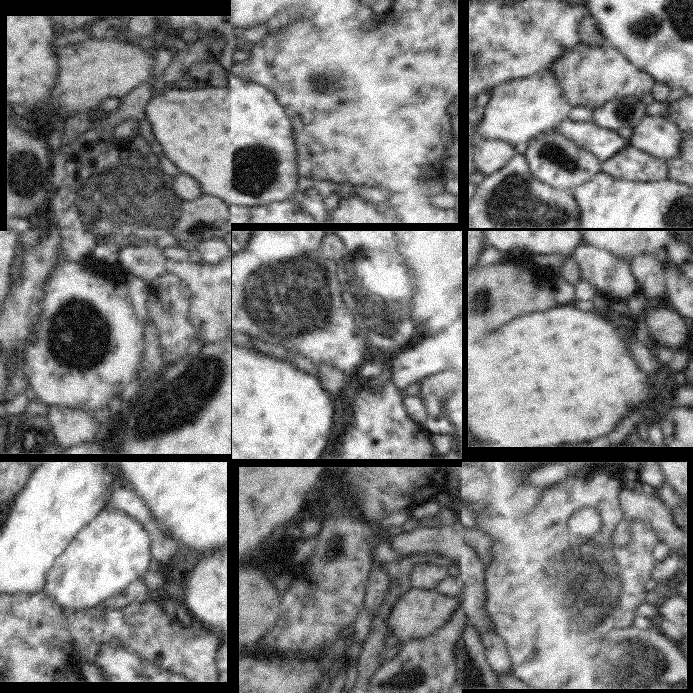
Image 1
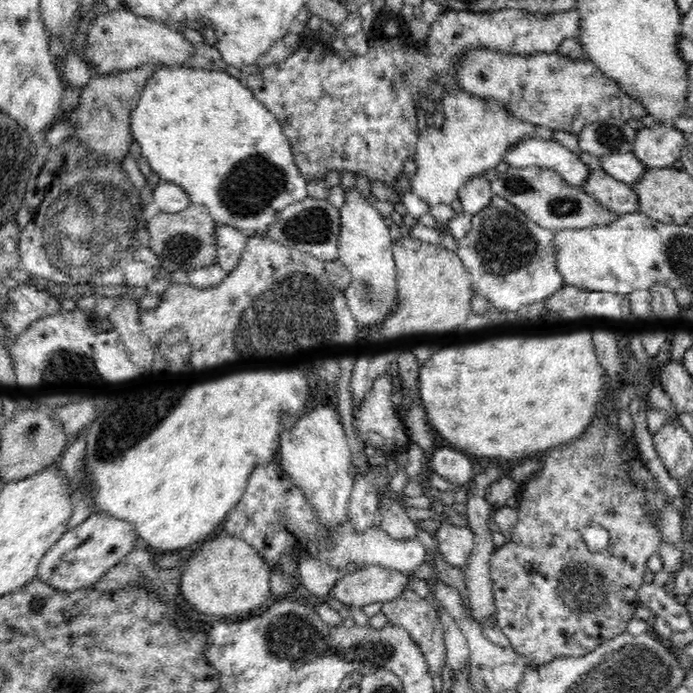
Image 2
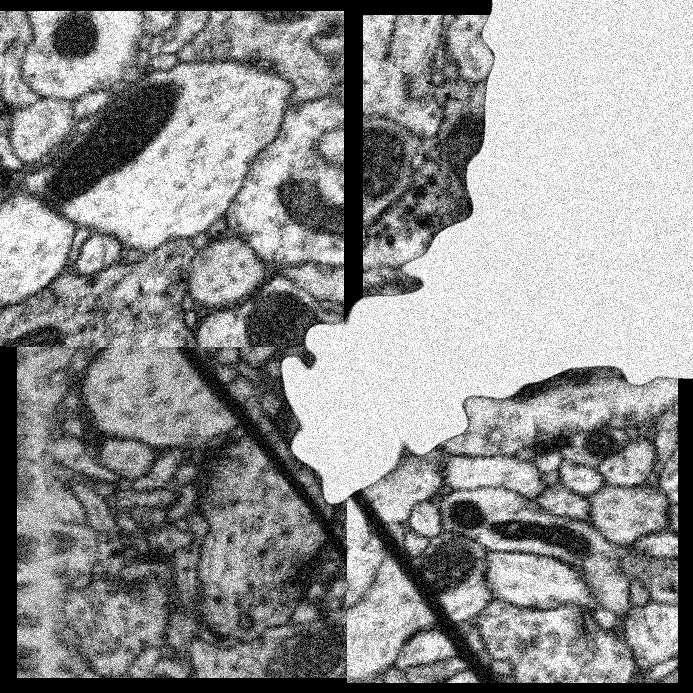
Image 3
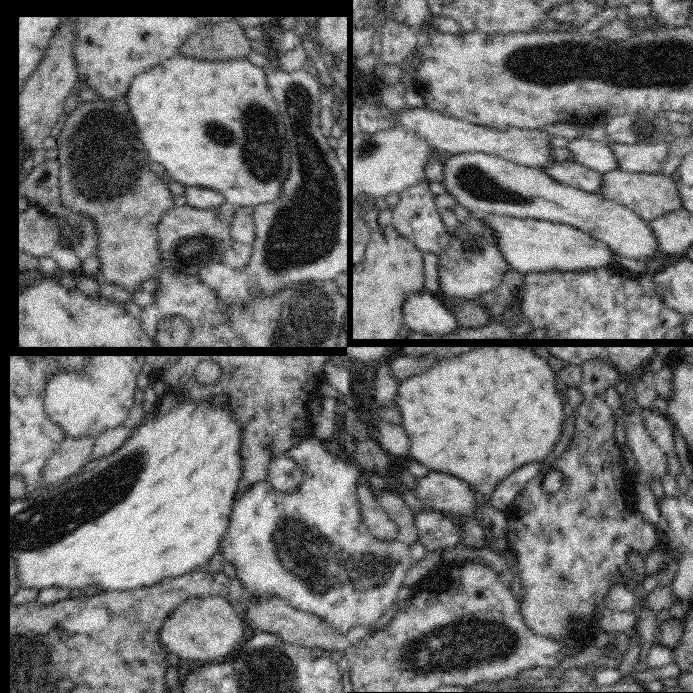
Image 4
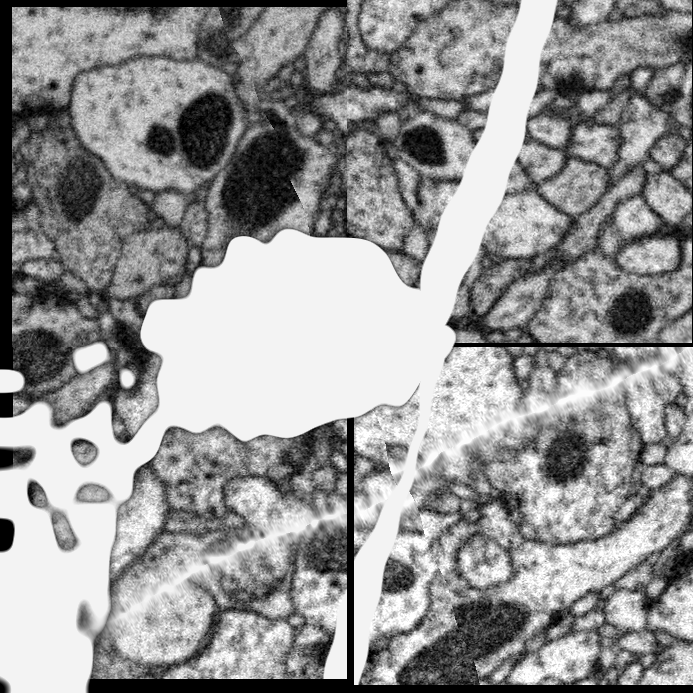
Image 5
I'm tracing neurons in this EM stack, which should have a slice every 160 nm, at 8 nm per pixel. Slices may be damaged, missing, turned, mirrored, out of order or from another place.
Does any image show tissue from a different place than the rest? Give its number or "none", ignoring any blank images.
none

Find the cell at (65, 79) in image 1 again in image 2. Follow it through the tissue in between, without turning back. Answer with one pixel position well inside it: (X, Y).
(121, 40)

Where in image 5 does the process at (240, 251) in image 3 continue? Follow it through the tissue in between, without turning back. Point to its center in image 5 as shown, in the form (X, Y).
(166, 629)

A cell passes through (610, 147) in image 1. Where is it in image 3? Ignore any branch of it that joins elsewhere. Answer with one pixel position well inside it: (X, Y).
(464, 472)

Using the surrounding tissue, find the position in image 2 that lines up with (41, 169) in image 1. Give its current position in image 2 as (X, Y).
(17, 170)

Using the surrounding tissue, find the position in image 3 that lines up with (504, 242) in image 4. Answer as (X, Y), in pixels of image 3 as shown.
(464, 577)

